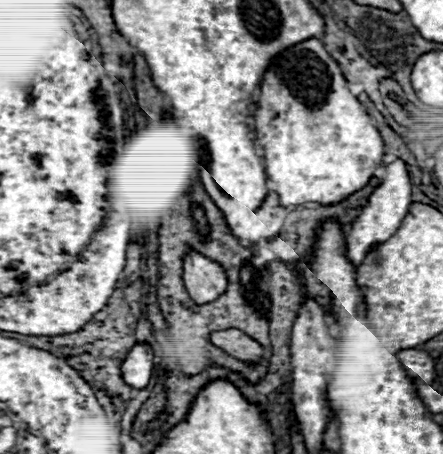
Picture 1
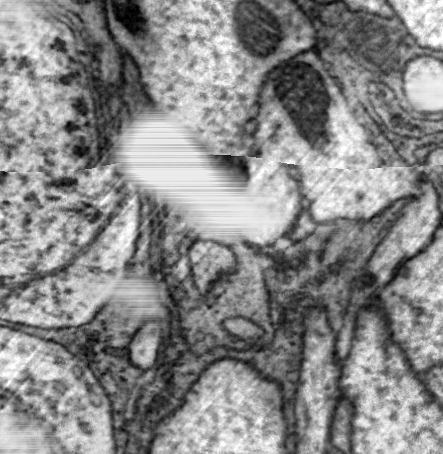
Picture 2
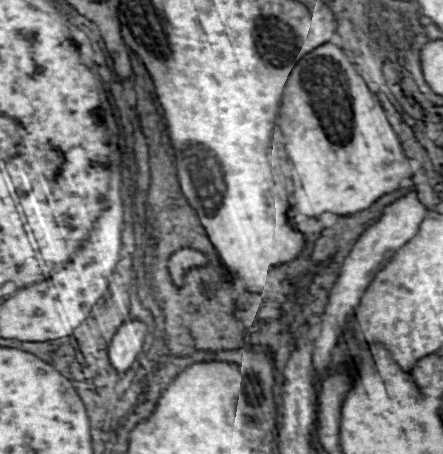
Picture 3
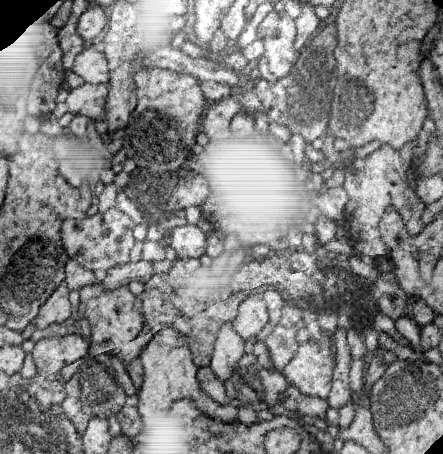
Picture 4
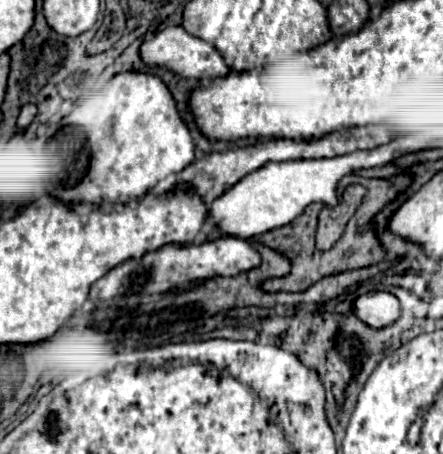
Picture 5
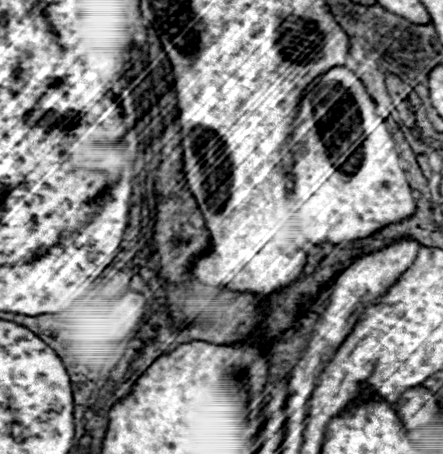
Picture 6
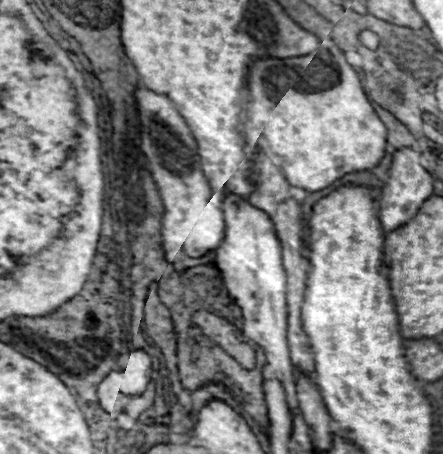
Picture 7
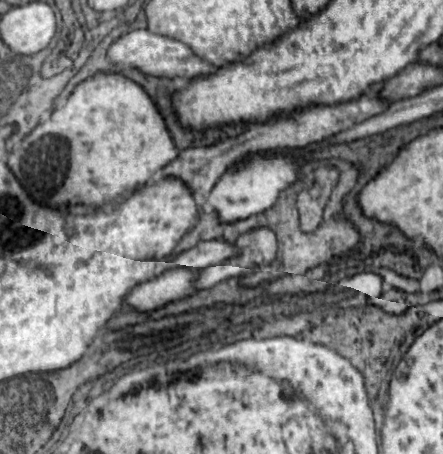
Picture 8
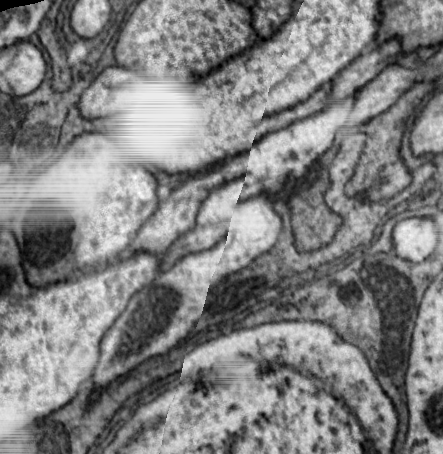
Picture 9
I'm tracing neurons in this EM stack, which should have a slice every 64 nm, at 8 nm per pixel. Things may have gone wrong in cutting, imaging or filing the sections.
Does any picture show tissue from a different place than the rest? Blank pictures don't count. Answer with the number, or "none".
4

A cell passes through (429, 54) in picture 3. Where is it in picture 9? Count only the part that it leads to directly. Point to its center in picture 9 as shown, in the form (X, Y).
(25, 72)

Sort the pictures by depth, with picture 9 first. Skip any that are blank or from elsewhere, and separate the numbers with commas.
9, 7, 5, 8, 1, 2, 3, 6

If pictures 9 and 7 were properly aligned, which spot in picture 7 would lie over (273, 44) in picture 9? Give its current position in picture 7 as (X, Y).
(391, 345)

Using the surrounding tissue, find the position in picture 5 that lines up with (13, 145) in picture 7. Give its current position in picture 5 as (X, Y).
(150, 438)

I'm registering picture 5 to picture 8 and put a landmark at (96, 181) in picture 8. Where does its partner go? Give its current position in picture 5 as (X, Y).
(118, 172)

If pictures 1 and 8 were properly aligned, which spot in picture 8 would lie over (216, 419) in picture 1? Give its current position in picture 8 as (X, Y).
(386, 202)

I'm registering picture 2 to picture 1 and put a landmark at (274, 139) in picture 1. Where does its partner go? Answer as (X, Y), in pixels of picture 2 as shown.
(268, 150)

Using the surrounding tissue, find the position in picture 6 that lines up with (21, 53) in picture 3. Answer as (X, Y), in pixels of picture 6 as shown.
(42, 25)

